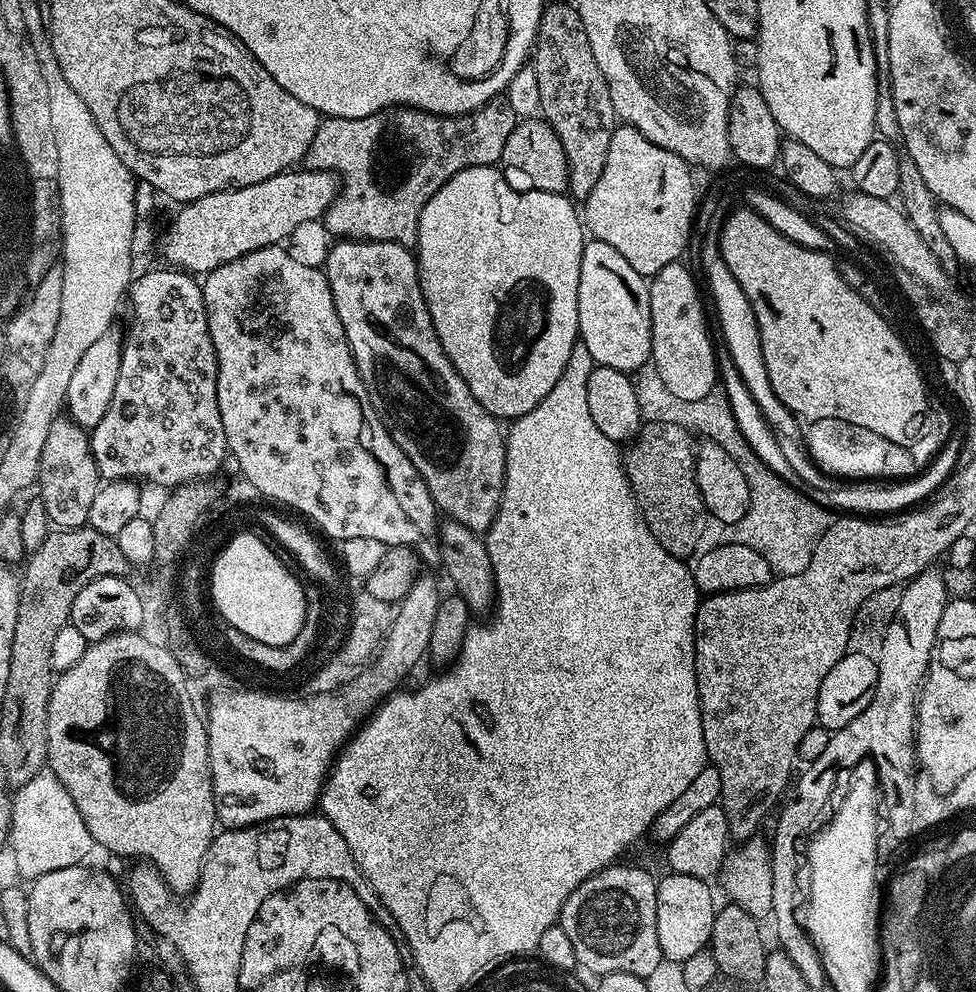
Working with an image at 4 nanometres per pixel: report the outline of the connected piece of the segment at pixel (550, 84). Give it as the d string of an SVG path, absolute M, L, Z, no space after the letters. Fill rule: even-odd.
M575 3L552 4L543 9L534 32L536 53L532 56L532 72L536 75L536 96L540 99L539 115L558 134L558 142L566 150L568 192L583 202L590 190L594 190L598 178L602 178L602 166L606 166L606 150L610 150L610 138L618 126L614 102L610 102L606 78L598 70Z

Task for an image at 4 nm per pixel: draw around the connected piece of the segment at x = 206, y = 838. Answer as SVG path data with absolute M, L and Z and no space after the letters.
M139 631L135 632L115 632L112 636L107 636L101 640L93 640L89 643L88 649L82 654L82 658L73 668L67 668L65 672L59 673L55 677L52 693L50 694L50 706L48 707L48 763L47 767L58 778L58 782L62 782L62 786L66 786L66 790L70 794L70 798L74 798L74 806L78 806L78 814L82 814L82 822L86 822L86 830L90 830L93 841L97 845L100 844L108 852L113 852L116 856L136 856L137 861L147 862L152 865L153 869L162 877L163 883L168 884L176 892L184 892L183 894L191 893L195 888L197 881L200 880L200 867L204 864L206 854L210 850L212 841L216 839L218 835L218 817L216 815L216 793L212 790L212 771L208 765L208 730L203 719L188 718L196 712L196 708L192 705L192 700L188 697L188 685L189 681L185 677L185 669L182 667L179 659L172 657L173 653L169 649L162 645L162 643L156 640L147 640L146 637L140 636Z

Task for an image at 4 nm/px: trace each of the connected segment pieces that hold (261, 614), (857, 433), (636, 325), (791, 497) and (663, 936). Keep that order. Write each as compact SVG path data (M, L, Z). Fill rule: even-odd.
M248 530L242 531L241 537L236 539L236 544L224 552L220 564L216 564L216 580L214 582L216 600L220 600L220 608L224 616L244 628L244 633L251 636L260 636L260 641L268 644L282 644L292 636L292 632L302 630L304 615L306 614L306 598L304 588L298 579L297 573L282 564L272 553L268 544L264 545L256 536L251 536Z
M792 412L804 435L804 442L812 442L808 450L813 460L825 472L836 478L868 478L872 476L892 476L888 478L911 478L923 471L922 462L930 462L914 454L914 448L906 448L905 440L892 440L868 424L848 420L848 416L804 416L804 412Z
M589 239L582 250L578 278L580 340L601 368L634 374L652 359L649 281L614 246Z
M768 471L764 479L751 483L750 506L745 518L736 525L737 543L758 550L775 575L800 573L809 565L809 551L817 544L822 530L817 522L824 524L830 518L825 507L800 491L795 485Z
M673 871L667 875L661 875L656 885L658 946L665 961L673 960L676 966L680 966L684 960L709 947L718 904L712 901L709 881Z

